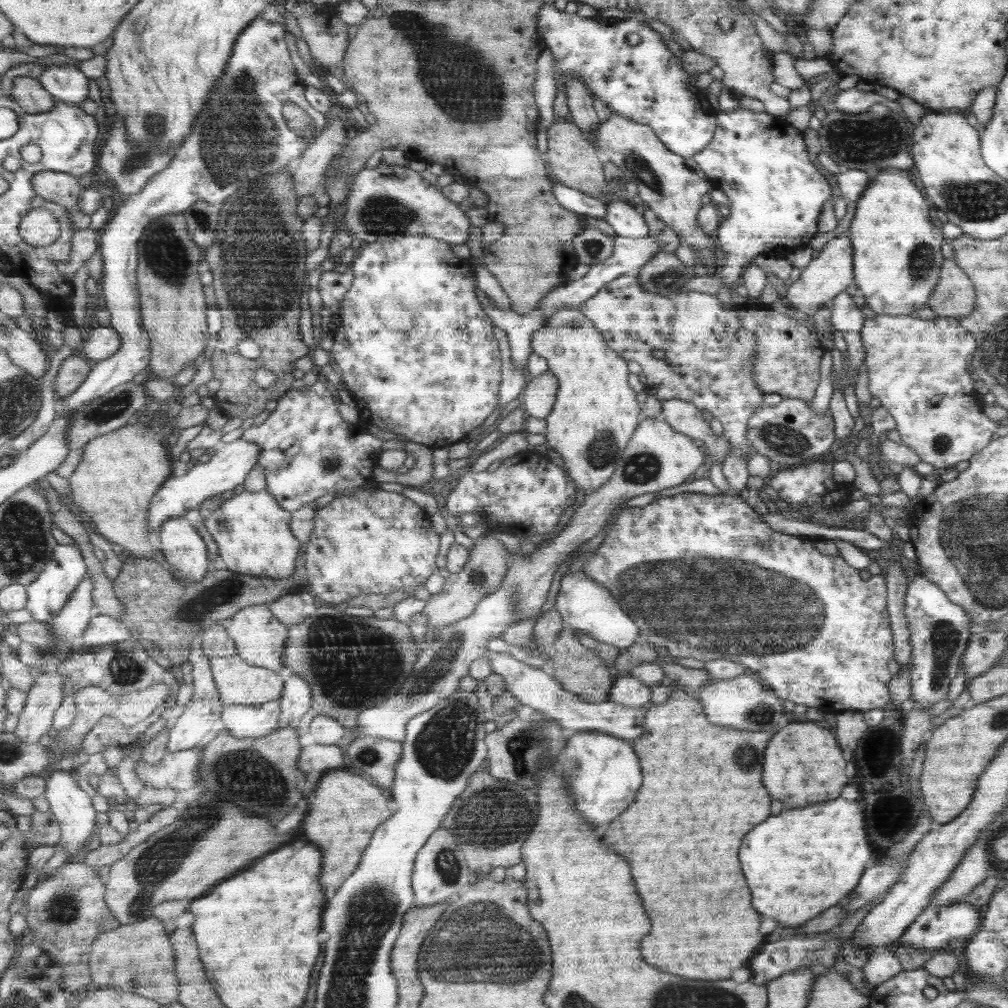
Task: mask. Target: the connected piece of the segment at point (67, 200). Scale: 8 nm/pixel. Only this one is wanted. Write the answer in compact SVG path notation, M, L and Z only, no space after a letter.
M44 171L33 180L35 194L40 201L60 204L70 210L72 220L78 228L92 227L92 215L82 211L81 200L84 188L78 175L68 172Z

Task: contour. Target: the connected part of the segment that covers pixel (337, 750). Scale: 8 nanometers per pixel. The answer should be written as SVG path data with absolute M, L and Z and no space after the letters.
M312 744L303 748L302 754L298 758L298 768L302 772L334 770L344 766L342 749L337 745Z

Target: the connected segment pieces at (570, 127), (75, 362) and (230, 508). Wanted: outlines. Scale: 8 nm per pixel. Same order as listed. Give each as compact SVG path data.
M556 120L552 126L547 128L547 141L546 154L549 159L546 162L563 185L580 190L596 199L603 199L609 193L609 186L604 180L604 172L602 172L602 164L596 158L596 150L578 125L574 124L572 120Z
M74 353L65 359L56 377L55 389L60 398L72 396L91 375L94 364L84 354Z
M267 489L260 492L245 490L232 500L225 502L222 508L206 519L205 524L217 540L228 569L258 578L288 578L294 572L294 562L300 552L300 542L290 527L291 515Z

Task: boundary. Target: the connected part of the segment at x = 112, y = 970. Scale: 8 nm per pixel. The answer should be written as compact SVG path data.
M154 916L136 924L122 925L99 936L92 953L93 979L100 989L122 988L136 994L160 1000L160 1004L174 1004L180 1000L180 977L177 976L176 945L172 942L168 925Z

